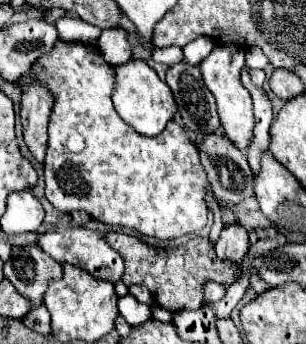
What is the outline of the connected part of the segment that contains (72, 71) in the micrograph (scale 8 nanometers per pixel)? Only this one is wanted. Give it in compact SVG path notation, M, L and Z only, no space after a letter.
M58 40L56 48L32 66L30 76L22 78L22 86L26 86L28 80L44 82L56 98L48 126L48 150L44 160L46 198L54 208L60 212L80 210L90 214L92 220L108 226L136 228L156 240L172 240L182 234L200 232L206 226L206 194L212 194L212 184L200 164L198 148L190 142L186 130L172 120L156 138L140 136L128 128L112 106L114 70L94 44L84 46L78 42L66 44Z

